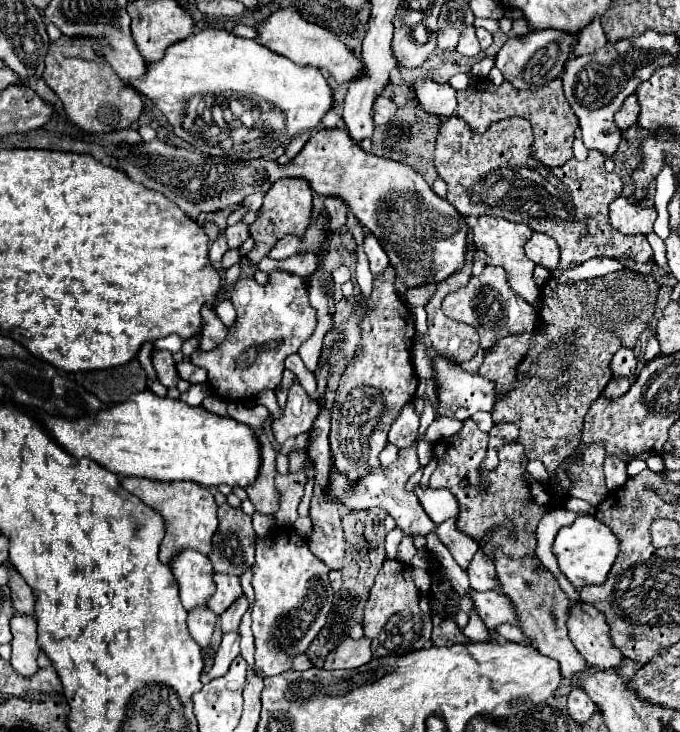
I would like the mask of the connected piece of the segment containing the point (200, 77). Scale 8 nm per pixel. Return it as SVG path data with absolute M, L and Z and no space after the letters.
M200 29L192 37L170 45L164 59L148 65L148 73L132 87L144 93L156 109L160 109L174 135L190 143L190 133L182 127L188 103L194 95L250 95L268 101L286 115L286 135L312 133L322 123L324 115L332 109L334 97L322 71L308 65L298 65L284 55L278 55L256 39L236 37L222 29Z

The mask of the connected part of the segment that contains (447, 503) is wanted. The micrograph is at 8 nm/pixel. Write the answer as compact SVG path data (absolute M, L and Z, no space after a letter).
M416 485L414 493L420 499L420 505L428 513L428 517L434 521L434 525L444 523L450 517L456 517L458 503L448 489L430 489L430 487Z

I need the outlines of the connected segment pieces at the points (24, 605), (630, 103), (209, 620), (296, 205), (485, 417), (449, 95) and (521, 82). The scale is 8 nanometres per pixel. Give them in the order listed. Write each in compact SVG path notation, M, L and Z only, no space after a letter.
M12 569L10 573L10 589L12 589L12 599L16 605L18 613L24 615L34 615L34 607L36 607L36 597L32 593L32 589L26 585L26 581Z
M636 95L626 97L626 101L624 101L622 109L620 109L620 111L616 113L616 117L614 117L614 121L616 121L618 129L620 129L620 131L624 131L624 129L628 129L630 125L634 125L634 123L638 121L638 113L640 113L640 105L638 105Z
M192 609L192 613L188 613L190 635L200 645L202 651L210 645L214 623L216 623L216 613L212 613L212 609Z
M286 177L276 181L276 185L272 185L272 189L266 191L260 217L250 225L250 235L254 237L256 245L248 253L248 261L260 263L268 255L268 251L276 245L276 241L282 239L284 235L302 235L312 219L312 211L314 211L312 197L314 197L314 191L306 179Z
M478 411L478 413L474 413L472 419L474 419L474 423L476 423L482 431L486 431L486 433L488 433L488 431L492 429L492 425L494 425L490 413L486 413L486 411Z
M418 81L416 95L422 109L428 109L428 113L436 113L438 117L452 117L456 113L456 89L448 83Z
M554 29L544 31L530 31L524 37L512 35L504 43L504 47L498 51L494 63L502 71L504 81L508 81L516 89L528 89L538 91L548 81L556 79L562 73L562 65L570 55L570 47L578 41L578 37L568 37L564 33L554 33Z

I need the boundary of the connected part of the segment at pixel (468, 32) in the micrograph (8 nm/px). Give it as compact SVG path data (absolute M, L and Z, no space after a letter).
M464 29L464 33L460 35L460 43L458 43L456 51L462 53L462 55L466 55L466 57L476 57L476 55L482 53L474 29Z

